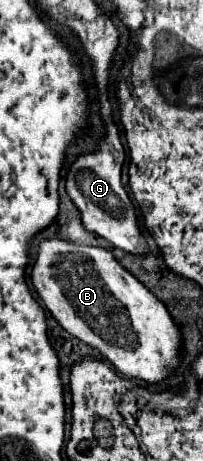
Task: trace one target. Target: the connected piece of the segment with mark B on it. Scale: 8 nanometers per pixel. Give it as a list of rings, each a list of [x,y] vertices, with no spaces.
[[[43,238],[39,242],[37,260],[31,266],[31,282],[53,318],[69,334],[97,348],[127,378],[139,378],[155,384],[165,380],[171,368],[177,368],[181,334],[173,324],[165,304],[159,302],[129,270],[125,270],[109,250],[81,246],[63,238]]]

